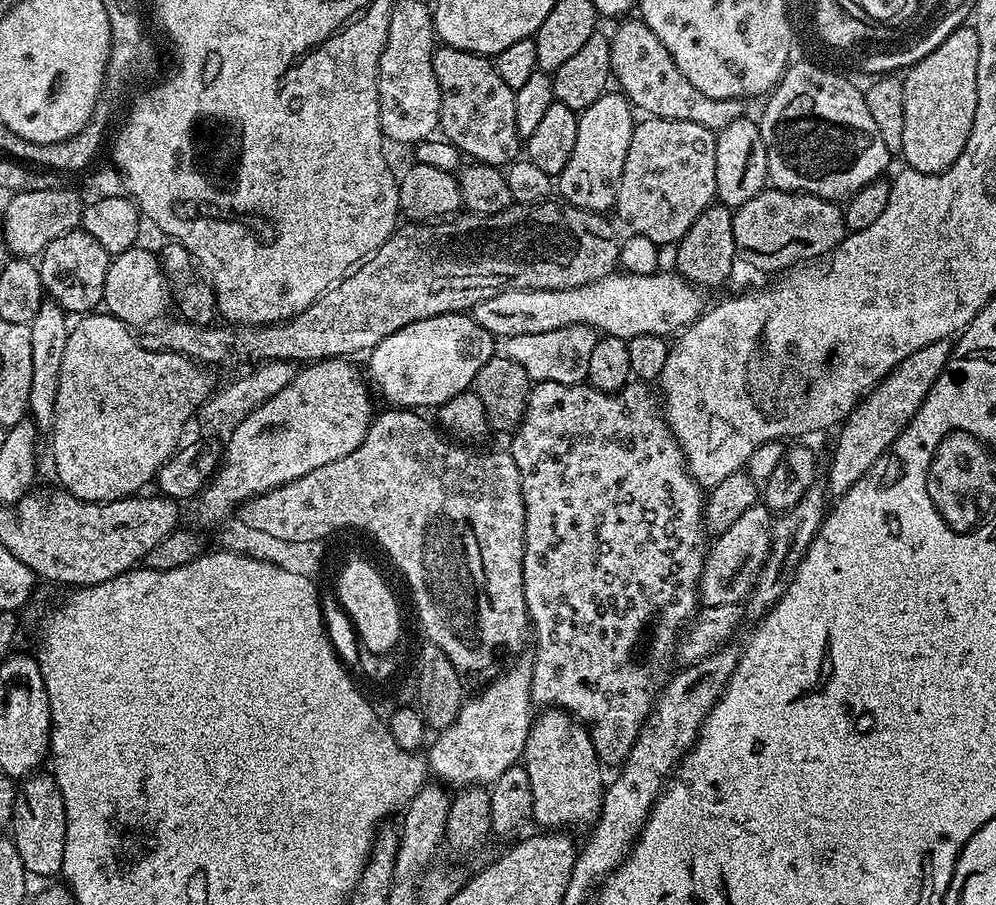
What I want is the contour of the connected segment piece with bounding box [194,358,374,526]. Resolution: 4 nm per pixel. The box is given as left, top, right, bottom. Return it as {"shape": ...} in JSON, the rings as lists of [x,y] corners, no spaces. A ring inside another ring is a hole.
{"shape":[[[337,358],[318,360],[301,367],[304,369],[289,384],[287,381],[281,386],[274,398],[258,406],[237,428],[232,429],[227,437],[228,445],[223,445],[222,463],[216,469],[216,475],[194,500],[196,516],[202,523],[223,525],[232,510],[234,512],[264,492],[302,478],[302,474],[310,474],[310,470],[318,470],[318,466],[326,466],[326,462],[346,458],[346,454],[350,454],[350,450],[354,450],[362,438],[366,438],[368,427],[374,419],[372,396],[368,393],[369,385],[362,372],[360,377],[359,370],[352,363],[351,359]]]}

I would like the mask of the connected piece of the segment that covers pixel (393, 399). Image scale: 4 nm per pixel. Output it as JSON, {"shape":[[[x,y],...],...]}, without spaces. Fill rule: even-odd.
{"shape":[[[451,312],[434,318],[426,318],[414,322],[410,326],[402,326],[390,338],[378,342],[376,348],[367,353],[368,372],[372,375],[371,383],[384,391],[389,405],[409,410],[428,410],[424,408],[439,409],[440,405],[450,402],[458,394],[469,391],[475,385],[478,370],[486,366],[486,362],[497,351],[497,341],[484,329],[471,315],[463,312]]]}

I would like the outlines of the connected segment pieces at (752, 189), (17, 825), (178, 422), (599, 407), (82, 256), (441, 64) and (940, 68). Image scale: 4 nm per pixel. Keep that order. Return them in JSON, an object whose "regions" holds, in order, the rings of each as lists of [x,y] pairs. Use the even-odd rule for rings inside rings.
{"regions":[[[[742,115],[716,132],[716,149],[714,150],[716,200],[733,210],[750,202],[750,198],[764,191],[769,183],[766,142],[762,142],[759,123],[755,119],[748,119],[747,115]]],[[[37,770],[19,781],[10,839],[16,844],[18,858],[22,858],[22,866],[29,877],[61,875],[66,850],[66,802],[62,802],[62,790],[58,790],[58,782],[51,771]]],[[[88,314],[75,322],[74,327],[68,333],[68,341],[66,342],[65,357],[62,358],[61,378],[58,382],[58,392],[56,400],[56,416],[53,418],[53,426],[50,429],[52,435],[52,452],[56,456],[60,456],[60,484],[61,489],[67,490],[72,496],[79,496],[90,501],[91,504],[107,504],[108,501],[125,496],[137,495],[147,484],[151,485],[155,481],[156,473],[159,472],[161,466],[171,458],[172,453],[178,447],[176,439],[180,436],[180,431],[184,428],[184,423],[188,419],[193,419],[194,413],[205,403],[206,396],[200,392],[192,392],[187,396],[187,392],[191,388],[200,388],[207,382],[208,376],[203,367],[199,363],[193,362],[191,359],[185,358],[178,352],[147,352],[145,348],[139,344],[137,337],[128,333],[129,326],[123,319],[109,314]]],[[[536,382],[529,387],[528,401],[526,402],[526,414],[522,418],[519,428],[511,437],[512,445],[510,451],[514,462],[520,471],[520,481],[522,482],[522,498],[524,499],[524,597],[528,607],[528,618],[531,631],[536,631],[536,660],[531,661],[532,666],[532,702],[536,706],[551,706],[553,708],[563,708],[566,712],[571,712],[585,728],[592,734],[592,741],[596,747],[596,753],[600,756],[601,765],[619,766],[624,763],[624,759],[630,754],[646,718],[652,712],[652,705],[655,704],[657,696],[660,695],[663,687],[668,682],[670,673],[674,668],[674,657],[676,655],[676,642],[682,629],[697,615],[698,612],[698,589],[700,587],[700,575],[704,572],[704,563],[708,561],[708,549],[710,547],[710,536],[704,526],[704,501],[705,493],[699,484],[696,483],[691,472],[688,471],[688,464],[684,460],[684,452],[680,448],[680,443],[676,441],[671,426],[664,419],[661,401],[657,393],[651,392],[649,385],[644,382],[629,382],[615,394],[600,392],[593,388],[591,384],[563,384],[562,382]]],[[[83,230],[62,234],[47,244],[38,257],[40,281],[45,293],[68,314],[88,314],[101,307],[109,265],[108,252],[102,250],[102,246],[98,246],[98,242],[94,242],[94,238]]],[[[440,46],[432,53],[432,61],[434,62],[434,78],[438,78],[438,86],[440,87],[440,122],[439,131],[442,133],[443,139],[452,143],[457,150],[465,157],[470,157],[473,161],[495,166],[507,166],[517,159],[522,152],[522,138],[518,134],[518,126],[514,126],[514,89],[506,86],[506,82],[502,82],[502,78],[498,78],[498,70],[495,63],[487,56],[479,56],[473,52],[463,52],[457,48],[449,48]]],[[[975,27],[954,30],[942,46],[903,73],[904,122],[899,155],[907,167],[923,176],[944,172],[962,154],[974,126],[978,106],[976,75],[980,43]]]]}

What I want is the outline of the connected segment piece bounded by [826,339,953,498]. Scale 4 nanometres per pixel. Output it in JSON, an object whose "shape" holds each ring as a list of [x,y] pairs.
{"shape":[[[951,339],[930,342],[930,346],[922,346],[922,350],[914,350],[902,362],[893,366],[891,372],[871,389],[852,409],[851,414],[839,425],[840,437],[836,440],[836,450],[832,454],[832,462],[828,466],[828,484],[826,488],[833,497],[839,498],[850,490],[874,466],[874,462],[884,459],[892,443],[904,432],[904,427],[914,418],[914,414],[922,406],[922,402],[930,394],[934,382],[948,366],[952,357],[953,341]]]}

